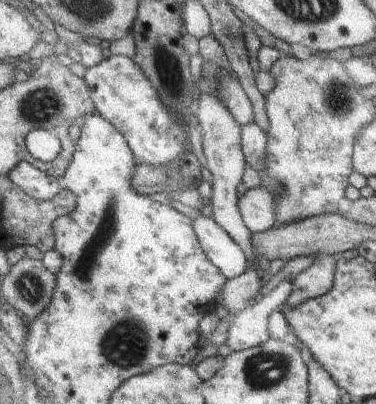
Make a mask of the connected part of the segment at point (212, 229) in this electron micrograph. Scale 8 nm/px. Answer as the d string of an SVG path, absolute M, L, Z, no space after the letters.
M199 216L193 220L202 247L209 258L231 280L246 273L248 259L240 245L232 240L230 234L216 223L213 217Z

